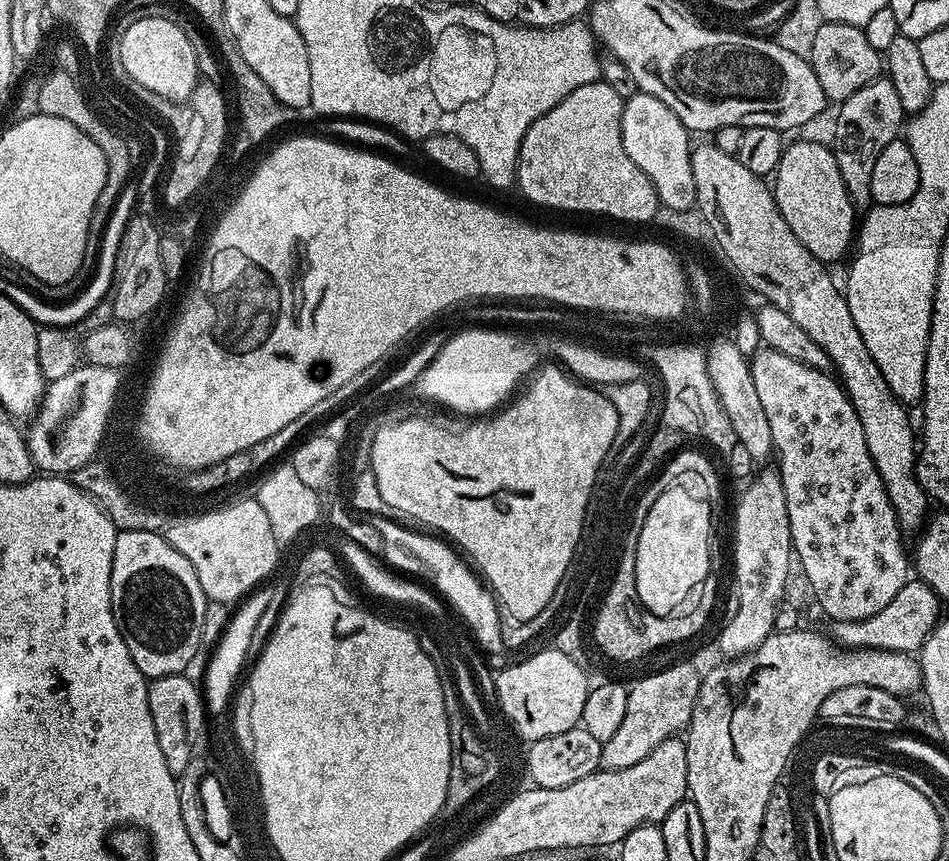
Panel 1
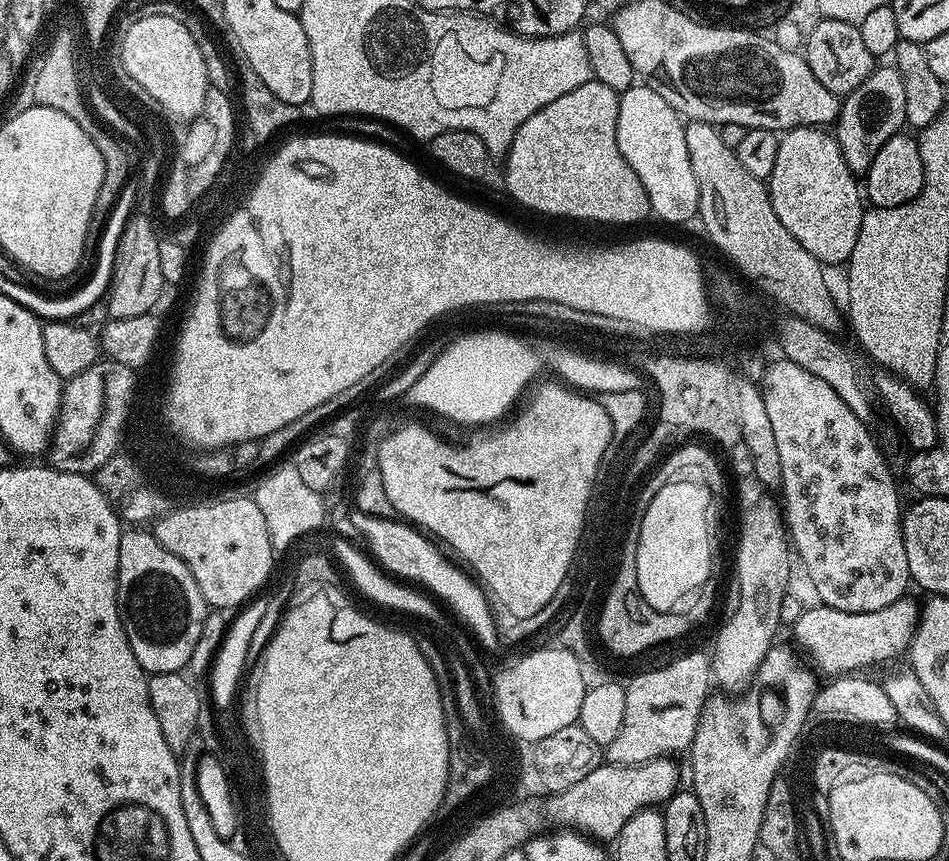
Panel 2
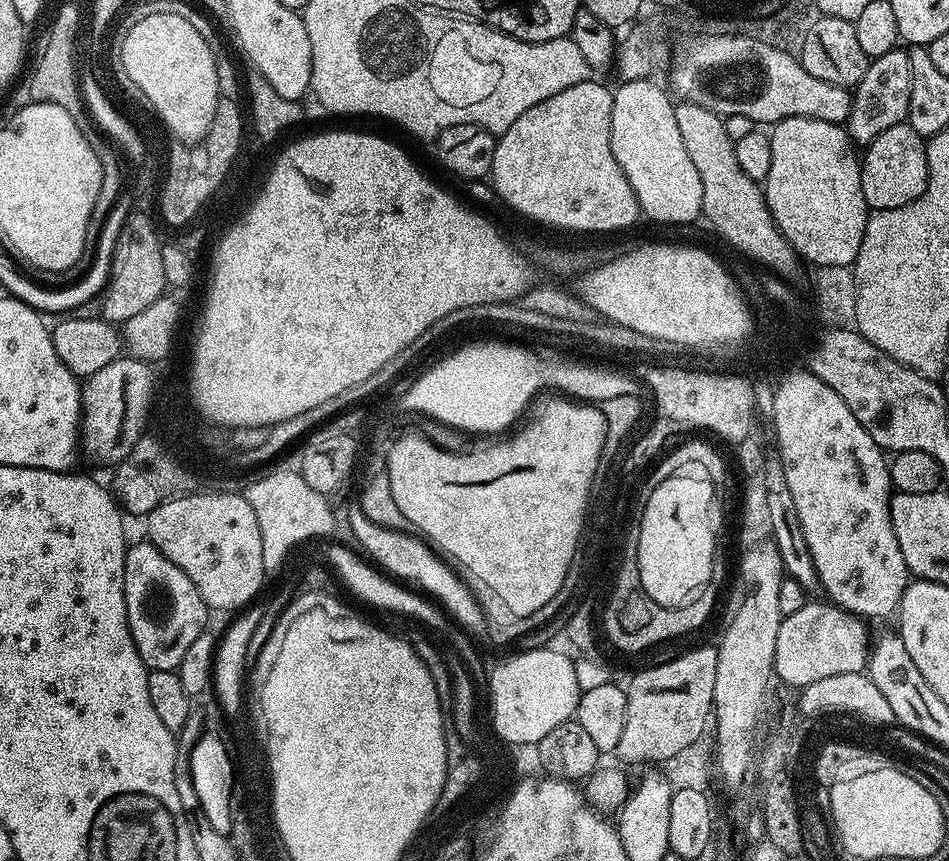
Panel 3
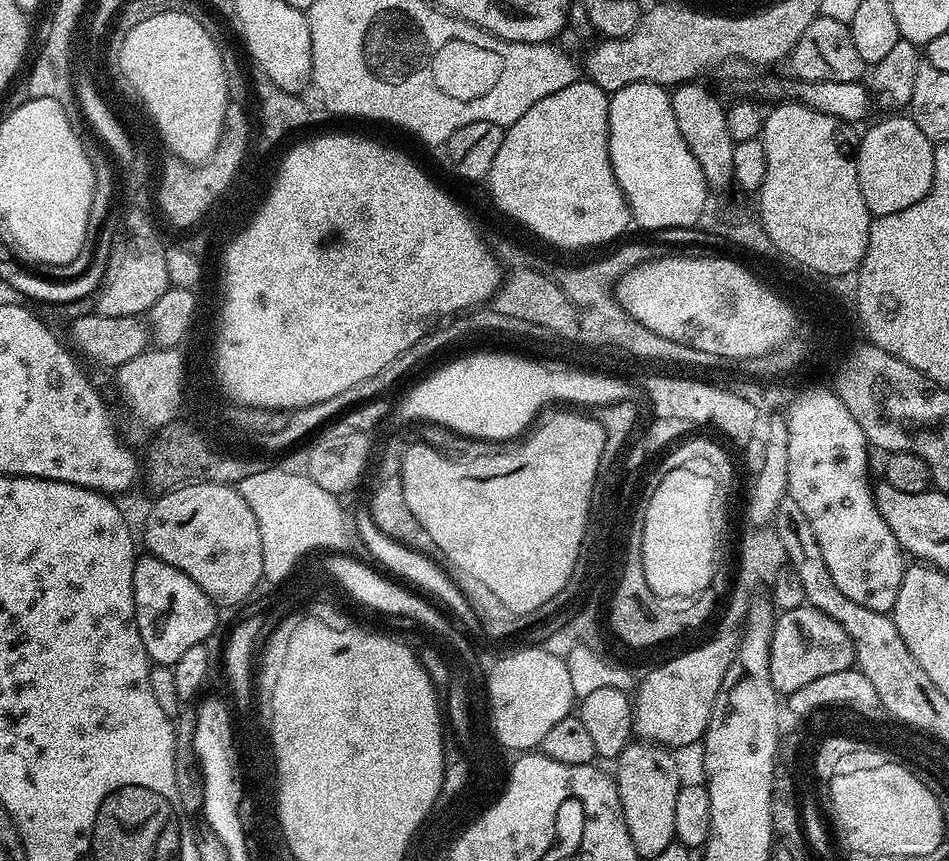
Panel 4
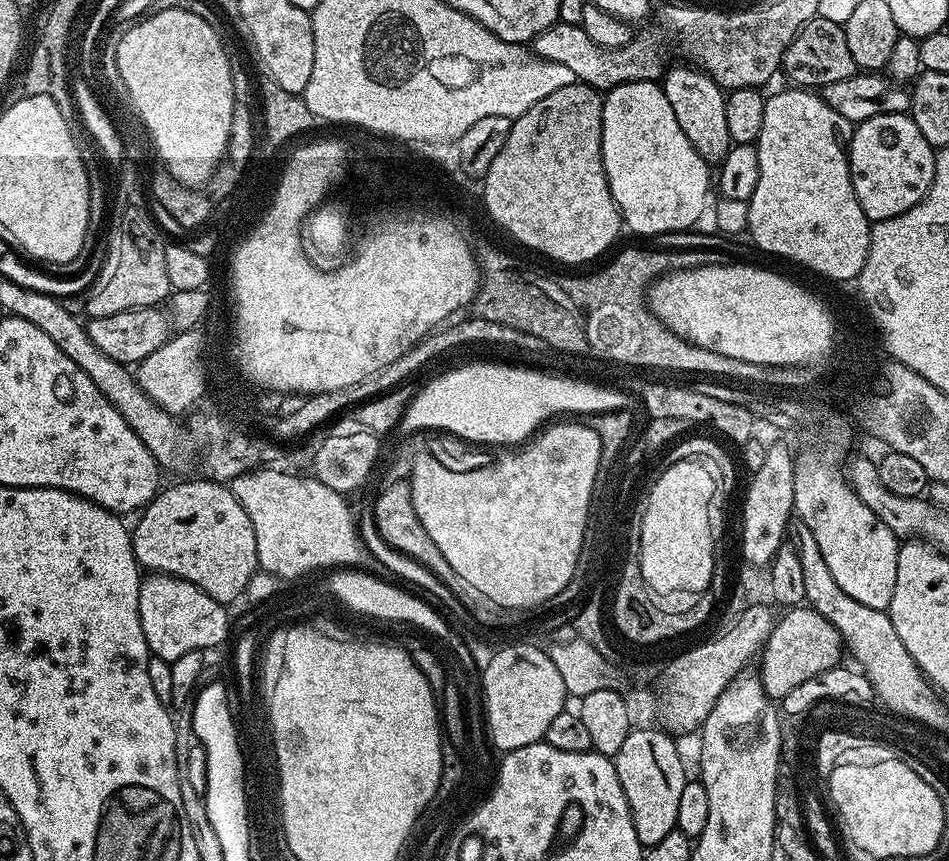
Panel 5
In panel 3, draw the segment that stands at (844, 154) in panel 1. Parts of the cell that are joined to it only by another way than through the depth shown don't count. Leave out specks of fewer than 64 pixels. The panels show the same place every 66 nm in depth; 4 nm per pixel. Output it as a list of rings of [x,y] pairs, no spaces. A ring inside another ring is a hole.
[[[897,46],[874,58],[853,89],[848,135],[857,145],[867,146],[882,130],[903,123],[908,117],[910,102],[910,60],[907,49]]]

